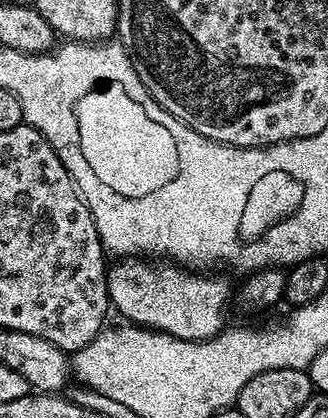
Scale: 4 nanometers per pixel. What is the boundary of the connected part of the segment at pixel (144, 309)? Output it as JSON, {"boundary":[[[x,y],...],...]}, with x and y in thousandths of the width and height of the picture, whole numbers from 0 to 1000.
{"boundary":[[[430,612],[378,615],[351,622],[332,636],[323,656],[323,691],[335,699],[338,732],[363,739],[387,758],[393,775],[409,782],[482,789],[534,804],[537,811],[573,816],[637,816],[683,787],[692,775],[689,737],[707,730],[707,682],[677,663],[628,663],[625,651],[582,648],[527,629],[473,629]]]}

